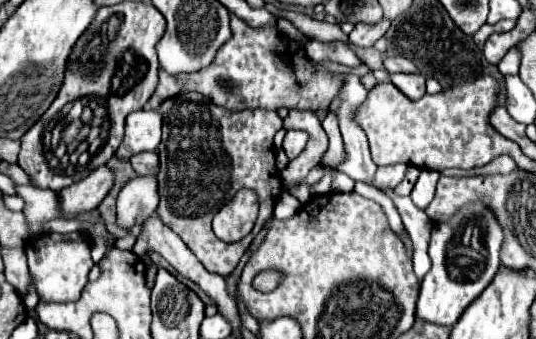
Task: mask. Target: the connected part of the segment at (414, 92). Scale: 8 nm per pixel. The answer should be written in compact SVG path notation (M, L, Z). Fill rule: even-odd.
M392 74L390 80L410 100L420 100L426 94L426 80L422 74Z

